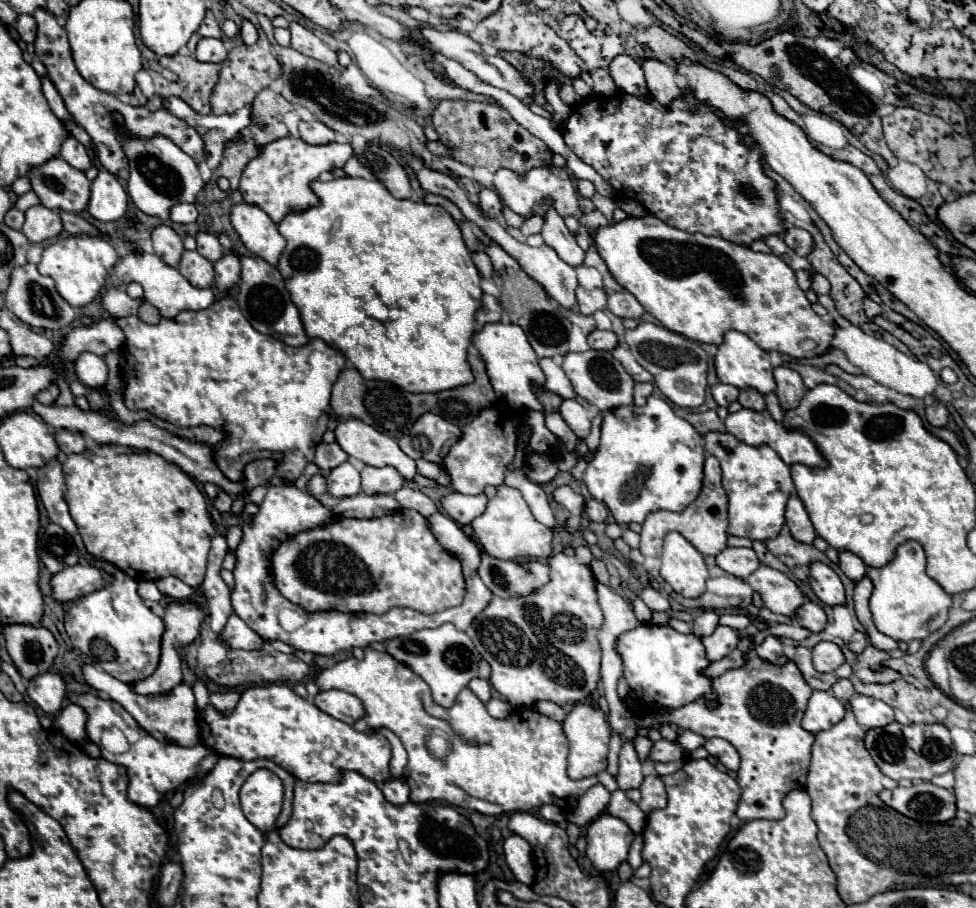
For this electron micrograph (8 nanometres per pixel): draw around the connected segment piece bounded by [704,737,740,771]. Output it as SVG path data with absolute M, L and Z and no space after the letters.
M714 737L714 739L708 739L708 741L704 743L704 749L706 749L712 757L716 757L728 771L736 771L736 769L740 767L740 757L738 757L736 749L734 749L728 741Z

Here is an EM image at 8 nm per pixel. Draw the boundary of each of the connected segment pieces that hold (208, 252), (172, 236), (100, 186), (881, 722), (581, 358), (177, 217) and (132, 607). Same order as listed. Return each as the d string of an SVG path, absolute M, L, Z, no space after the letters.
M202 231L202 233L198 233L196 241L198 241L198 249L196 249L196 251L198 251L204 259L208 259L210 263L216 263L216 261L224 255L224 249L222 249L222 245L218 243L218 239L216 239L214 235Z
M158 225L152 231L152 245L154 245L156 255L160 255L160 259L164 259L164 263L168 263L172 267L176 267L180 263L180 257L184 253L184 245L172 227Z
M100 169L98 177L92 181L92 195L88 203L88 211L98 221L118 221L126 213L128 193L120 185L120 181Z
M856 695L854 699L850 699L850 709L852 709L856 721L866 729L886 727L888 723L894 721L892 707L880 699L874 699L874 697Z
M590 349L586 353L566 353L562 369L564 369L566 377L570 379L576 395L586 399L590 405L598 407L600 411L610 411L610 409L616 409L620 405L632 405L634 403L634 399L632 399L634 381L626 373L622 363L612 357L610 351Z
M178 203L170 209L170 221L174 223L192 223L196 221L198 217L198 211L192 203Z
M116 571L114 581L106 589L82 597L64 615L64 627L72 645L124 683L134 683L154 673L160 661L164 633L162 619L144 605L136 587L138 583L134 579Z

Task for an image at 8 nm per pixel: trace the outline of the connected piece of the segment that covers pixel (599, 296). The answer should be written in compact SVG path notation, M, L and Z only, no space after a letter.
M576 289L576 303L578 303L578 311L582 315L592 315L594 311L600 311L606 307L606 293L604 289Z

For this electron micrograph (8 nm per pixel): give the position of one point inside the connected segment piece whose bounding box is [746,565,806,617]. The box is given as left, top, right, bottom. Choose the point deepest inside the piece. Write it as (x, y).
(781, 595)

